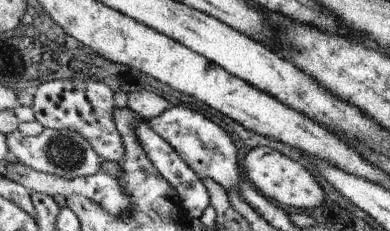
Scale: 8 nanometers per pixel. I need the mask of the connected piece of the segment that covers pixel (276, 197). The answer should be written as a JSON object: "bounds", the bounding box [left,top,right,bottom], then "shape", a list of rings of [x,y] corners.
{"bounds":[242,146,324,211],"shape":[[[256,146],[244,156],[242,166],[250,182],[256,186],[256,190],[280,207],[289,206],[291,210],[303,211],[322,204],[324,192],[316,178],[302,166],[302,162],[294,162],[290,157],[280,154],[278,150],[272,150],[268,146]]]}

